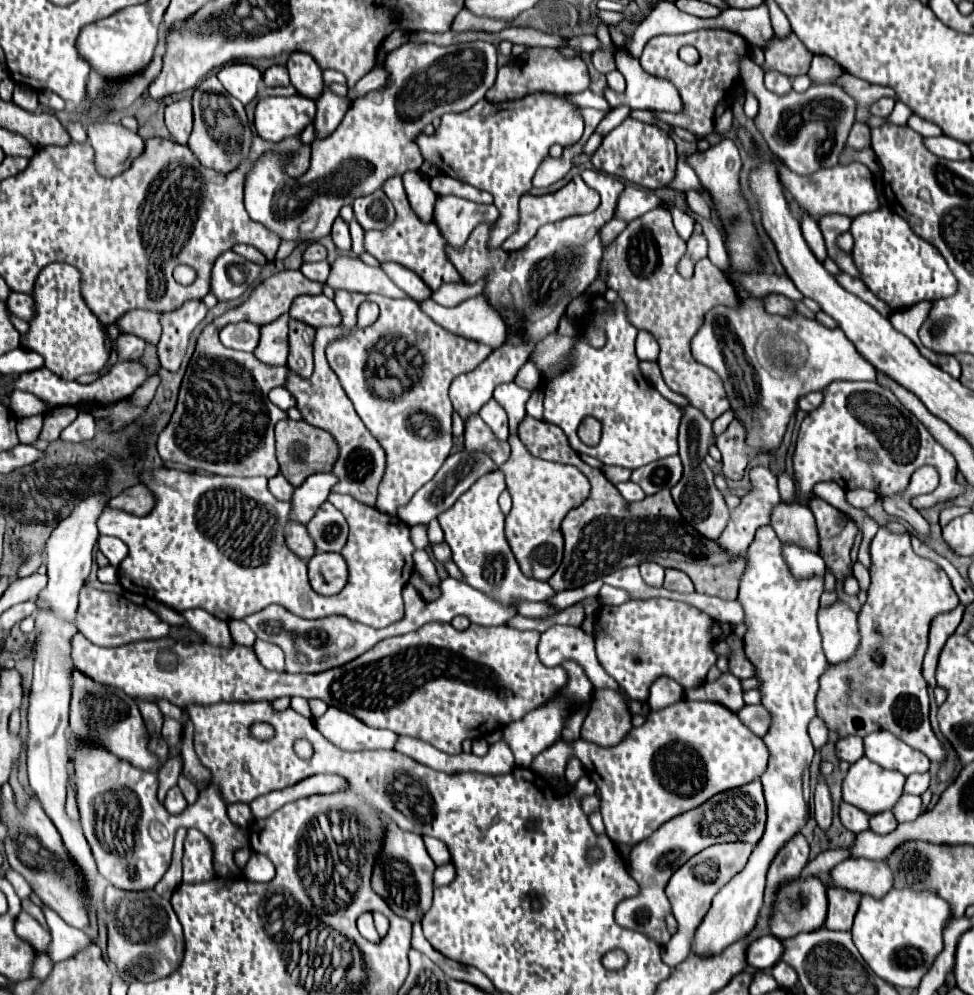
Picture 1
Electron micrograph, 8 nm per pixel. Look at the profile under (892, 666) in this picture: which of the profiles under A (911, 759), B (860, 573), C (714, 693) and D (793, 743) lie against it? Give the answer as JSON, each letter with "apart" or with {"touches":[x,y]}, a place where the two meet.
{"A":{"touches":[900,740]},"B":{"touches":[870,581]},"C":"apart","D":{"touches":[818,691]}}

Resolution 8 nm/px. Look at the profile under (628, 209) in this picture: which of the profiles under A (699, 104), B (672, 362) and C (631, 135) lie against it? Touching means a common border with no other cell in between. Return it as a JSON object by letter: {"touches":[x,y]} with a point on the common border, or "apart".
{"A":"apart","B":{"touches":[645,212]},"C":{"touches":[640,186]}}

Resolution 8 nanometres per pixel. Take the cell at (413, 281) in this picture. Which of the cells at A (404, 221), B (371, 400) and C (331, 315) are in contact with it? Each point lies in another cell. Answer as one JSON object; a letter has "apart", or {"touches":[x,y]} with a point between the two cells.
{"A":{"touches":[411,271]},"B":{"touches":[413,299]},"C":"apart"}

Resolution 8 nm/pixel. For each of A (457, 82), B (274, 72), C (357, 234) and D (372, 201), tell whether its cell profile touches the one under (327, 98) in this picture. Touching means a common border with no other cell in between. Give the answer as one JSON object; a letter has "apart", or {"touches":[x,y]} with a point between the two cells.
{"A":{"touches":[336,127]},"B":"apart","C":"apart","D":"apart"}

